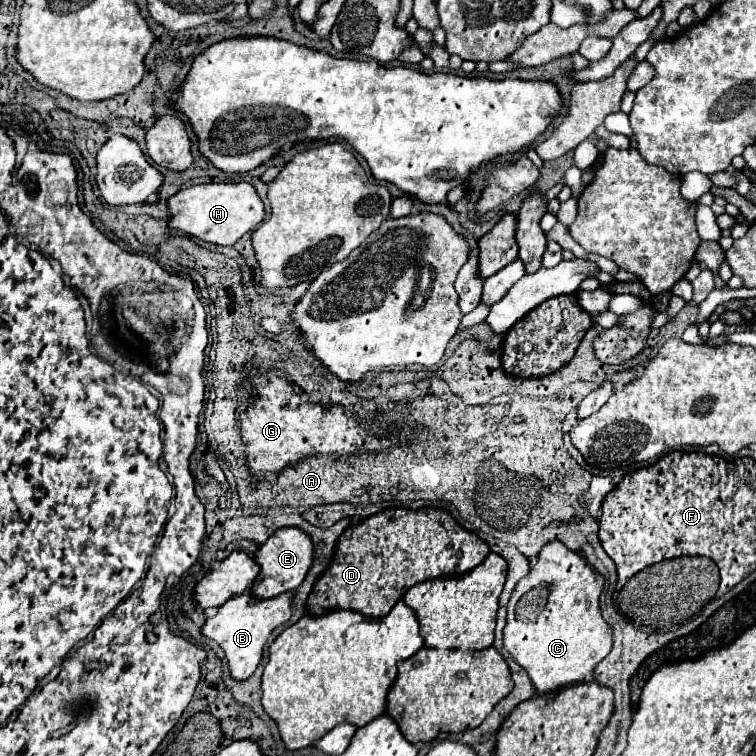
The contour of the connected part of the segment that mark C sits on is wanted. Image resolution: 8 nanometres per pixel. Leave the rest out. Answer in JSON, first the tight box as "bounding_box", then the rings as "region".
{"bounding_box":[503,540,613,696],"region":[[[551,540],[541,548],[537,564],[515,586],[511,600],[507,604],[503,646],[515,658],[515,662],[525,668],[539,696],[559,690],[561,686],[571,686],[575,682],[591,680],[595,666],[609,654],[613,644],[613,634],[611,634],[611,626],[603,620],[599,610],[599,596],[603,584],[605,584],[603,576],[581,554],[567,550],[567,546],[559,540]]]}

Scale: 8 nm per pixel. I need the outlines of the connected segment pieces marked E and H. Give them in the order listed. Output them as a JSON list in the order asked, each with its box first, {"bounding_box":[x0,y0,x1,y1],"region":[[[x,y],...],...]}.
[{"bounding_box":[251,528,313,600],"region":[[[279,528],[265,544],[259,546],[253,560],[259,564],[261,572],[257,574],[251,586],[251,596],[259,600],[275,598],[283,592],[297,590],[297,586],[303,582],[305,574],[313,564],[313,544],[311,544],[311,538],[305,536],[301,528]]]},{"bounding_box":[167,182,265,246],"region":[[[237,182],[237,184],[199,184],[189,186],[185,190],[179,190],[167,200],[169,208],[169,228],[181,230],[187,236],[219,244],[219,246],[231,246],[235,244],[245,232],[253,230],[265,216],[263,204],[255,192],[255,188],[249,182]]]}]

